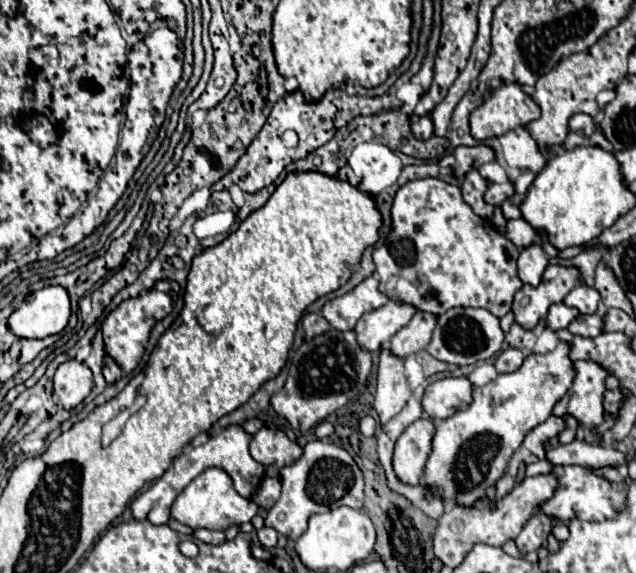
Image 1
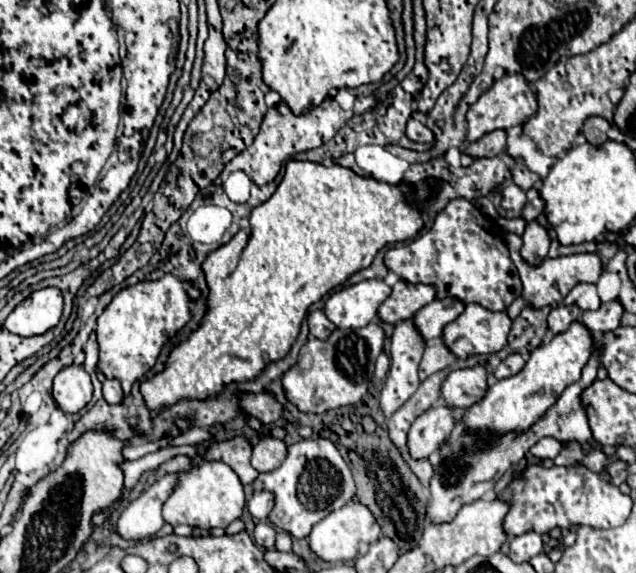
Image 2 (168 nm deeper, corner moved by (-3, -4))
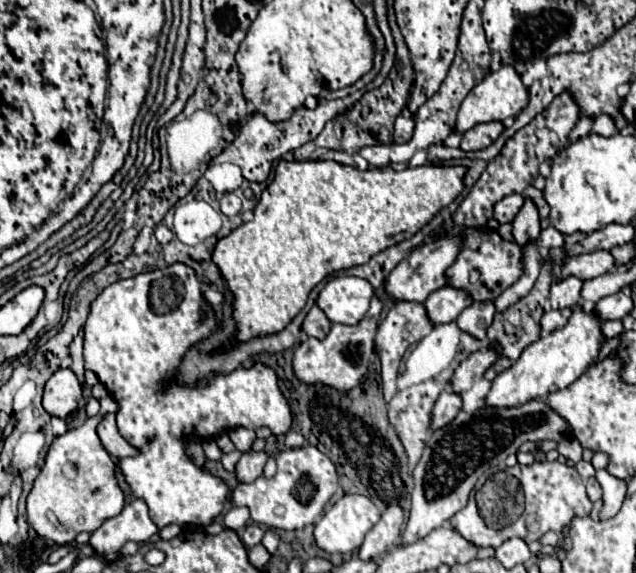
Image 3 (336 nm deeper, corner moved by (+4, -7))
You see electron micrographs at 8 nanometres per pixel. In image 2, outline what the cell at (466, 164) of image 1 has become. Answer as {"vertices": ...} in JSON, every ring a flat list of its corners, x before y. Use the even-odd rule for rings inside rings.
{"vertices":[[490,132,484,140,476,140,466,144,464,154,470,158,494,158,504,152,506,146,506,132]]}

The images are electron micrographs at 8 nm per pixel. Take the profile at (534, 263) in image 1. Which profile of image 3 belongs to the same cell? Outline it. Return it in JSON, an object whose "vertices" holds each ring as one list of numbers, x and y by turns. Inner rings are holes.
{"vertices":[[525,199,521,211,513,219,513,237,519,245,525,245,527,241,535,241,539,237,539,213,531,199]]}

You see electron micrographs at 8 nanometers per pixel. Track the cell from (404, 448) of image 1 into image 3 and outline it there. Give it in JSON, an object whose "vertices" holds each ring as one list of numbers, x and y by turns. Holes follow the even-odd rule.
{"vertices":[[443,391,441,397,437,399,435,407,433,407,433,415,431,415,433,417,431,419,433,427,441,429,441,427,449,425,455,419,455,415,461,411,461,405,463,405,463,401,461,401,459,393,447,393,447,391]]}

